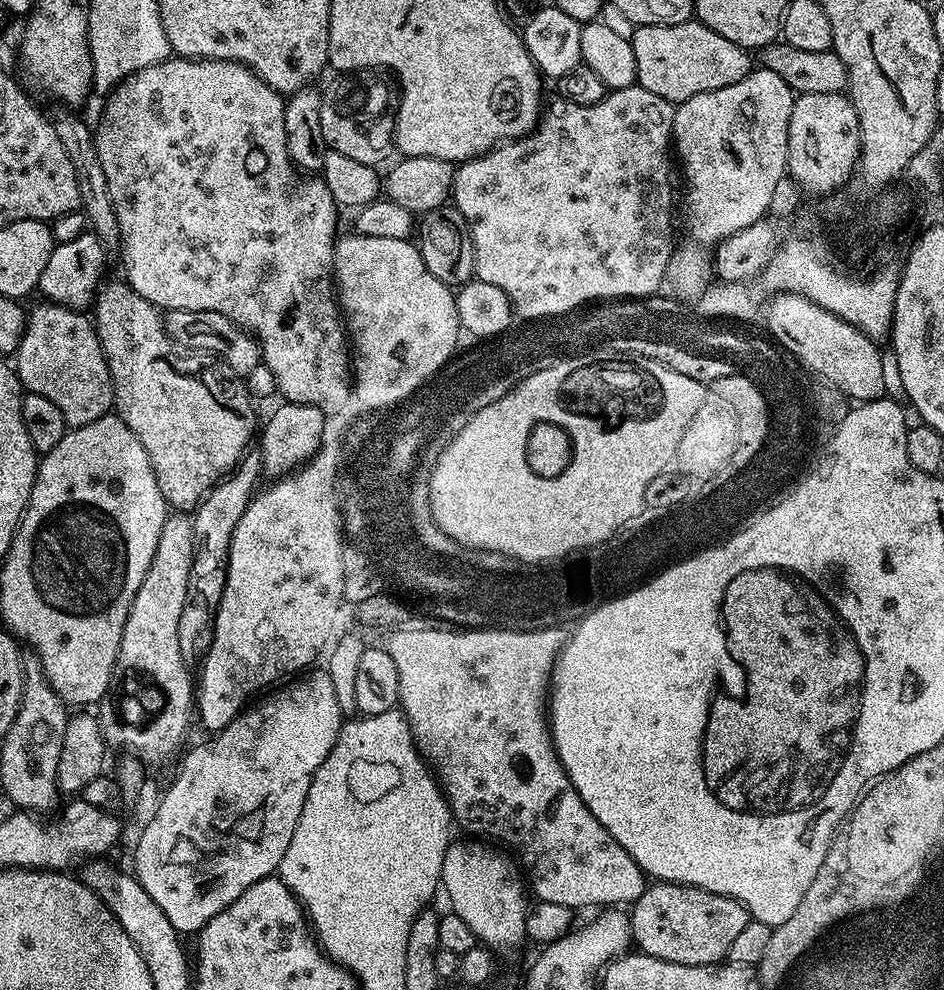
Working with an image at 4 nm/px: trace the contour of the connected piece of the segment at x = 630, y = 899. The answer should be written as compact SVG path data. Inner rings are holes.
M430 626L426 630L398 630L391 633L387 637L386 647L390 658L394 658L394 666L398 666L398 690L400 691L400 702L398 705L399 711L403 712L404 719L407 720L412 737L416 743L416 747L425 761L434 769L434 775L440 781L440 788L444 792L445 798L448 800L448 808L452 812L452 819L457 825L460 824L465 828L465 833L471 834L476 838L487 838L489 841L497 842L501 840L504 844L509 844L514 851L520 855L519 863L522 865L523 871L526 873L527 879L530 881L531 891L536 891L535 899L537 901L545 900L546 902L558 902L558 906L566 906L573 910L579 908L588 908L591 904L604 904L600 906L631 906L635 904L639 896L644 893L646 887L646 873L638 866L638 862L634 862L634 858L630 858L630 854L626 854L626 850L622 850L622 846L618 846L618 842L608 833L606 826L602 826L598 822L598 818L594 818L594 814L590 814L590 810L586 806L586 802L582 802L582 798L578 794L578 790L574 790L574 786L570 782L570 778L566 774L566 770L562 766L562 762L556 753L556 747L552 744L552 733L550 731L550 716L546 711L546 705L550 700L550 685L552 683L552 670L556 666L556 659L560 657L560 652L566 643L566 632L563 627L555 628L534 628L522 632L515 632L514 630L506 630L505 628L474 628L471 630L453 630L448 626Z

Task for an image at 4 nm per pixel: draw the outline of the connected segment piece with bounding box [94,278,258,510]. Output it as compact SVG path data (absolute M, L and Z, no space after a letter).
M117 278L113 284L107 284L97 291L94 323L110 370L115 415L126 422L126 426L134 430L134 438L142 442L164 501L176 510L195 509L249 451L248 443L251 440L253 443L258 428L256 412L252 409L253 397L247 383L235 376L223 360L211 354L182 350L168 337L161 309L146 302L146 298L142 298L142 294L135 292L123 279Z

